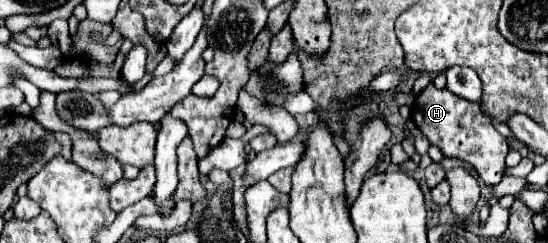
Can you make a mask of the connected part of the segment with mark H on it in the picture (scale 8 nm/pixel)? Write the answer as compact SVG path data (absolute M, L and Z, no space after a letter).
M429 83L417 95L415 105L411 107L411 119L431 145L439 147L445 157L455 157L473 165L485 183L495 183L505 175L505 155L509 151L507 141L491 125L489 117L481 111L477 103L465 101L451 91L437 89L433 83Z

